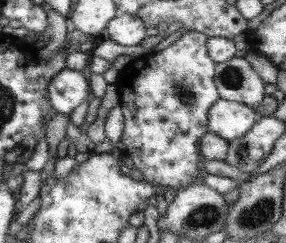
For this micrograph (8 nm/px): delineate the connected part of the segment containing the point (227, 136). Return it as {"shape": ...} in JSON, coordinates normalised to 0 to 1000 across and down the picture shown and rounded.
{"shape":[[[773,399],[752,416],[724,477],[731,543],[773,576],[815,580],[850,564],[892,506],[885,444],[815,416],[787,416]]]}

